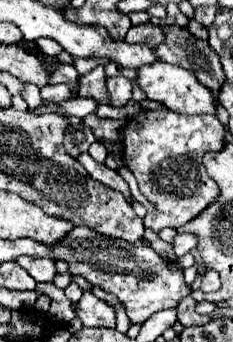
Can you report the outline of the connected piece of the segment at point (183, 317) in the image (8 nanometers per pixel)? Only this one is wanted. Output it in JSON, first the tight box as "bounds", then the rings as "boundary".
{"bounds":[176,296,212,326],"boundary":[[[190,296],[180,300],[180,304],[176,306],[176,312],[178,312],[178,322],[186,326],[192,326],[192,324],[198,326],[198,324],[206,324],[212,320],[210,316],[202,316],[196,312],[196,300]]]}

